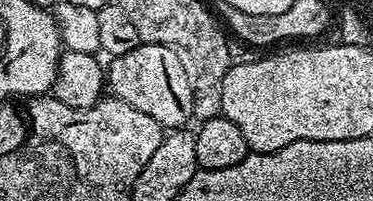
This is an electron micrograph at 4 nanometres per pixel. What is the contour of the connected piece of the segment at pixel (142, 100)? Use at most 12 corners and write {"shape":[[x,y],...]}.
{"shape":[[143,43],[108,63],[108,87],[164,129],[194,114],[172,49]]}

